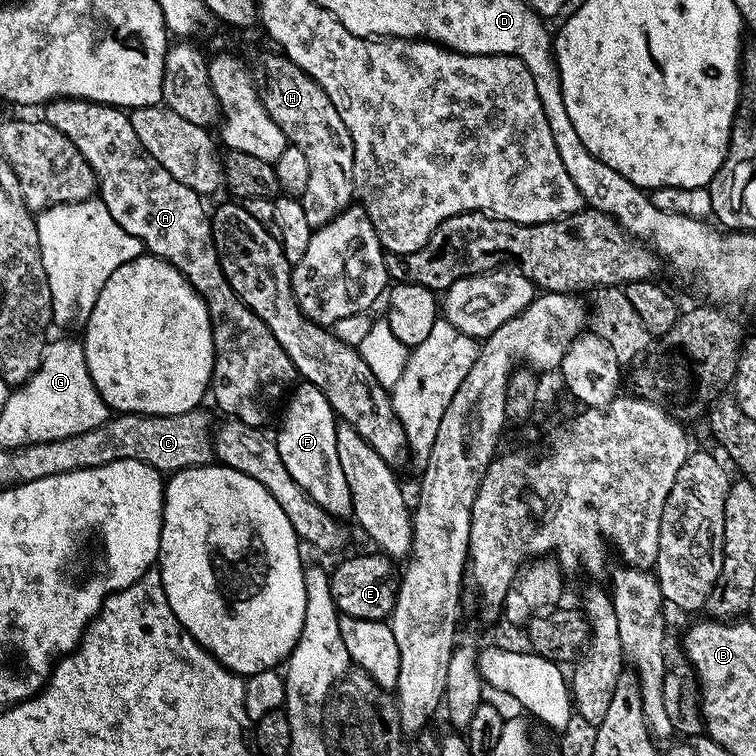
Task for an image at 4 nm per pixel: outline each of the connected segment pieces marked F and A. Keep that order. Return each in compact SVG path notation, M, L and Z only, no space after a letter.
M301 381L289 393L283 412L285 418L274 439L286 470L290 471L290 476L302 486L304 492L331 516L339 520L349 517L352 513L350 488L339 465L338 418L329 400L313 383Z
M61 98L59 100L49 100L42 108L42 119L51 131L60 132L70 142L74 142L74 146L82 154L82 158L86 158L86 162L90 164L91 170L96 175L98 185L98 199L105 204L106 210L110 212L110 217L118 222L119 226L126 230L126 234L133 235L134 238L141 240L143 247L147 249L151 255L158 257L159 260L165 260L167 264L173 264L180 273L190 282L192 289L204 299L204 305L208 311L210 318L210 326L212 327L212 341L214 342L214 366L212 367L212 382L210 385L211 399L216 399L216 404L225 412L225 417L233 420L240 420L244 424L249 424L251 428L263 429L264 423L272 416L272 411L276 407L281 407L282 401L285 399L286 393L293 387L294 381L297 379L296 368L290 362L290 358L286 354L286 350L282 350L282 346L278 346L278 338L274 338L274 334L270 334L270 326L266 326L266 322L262 322L262 318L258 318L258 314L254 314L252 308L248 308L242 302L242 298L238 298L238 294L234 294L234 290L230 286L230 282L226 282L226 274L222 274L222 266L218 262L218 254L216 247L212 241L212 222L209 213L204 212L205 201L194 190L190 190L190 186L182 186L182 182L178 182L178 178L174 178L174 174L170 174L170 170L166 170L166 166L162 166L162 162L158 162L148 153L146 146L142 146L142 142L138 142L138 134L134 134L134 126L132 125L132 117L123 108L114 108L110 104L93 104L91 100L74 100L71 98Z

